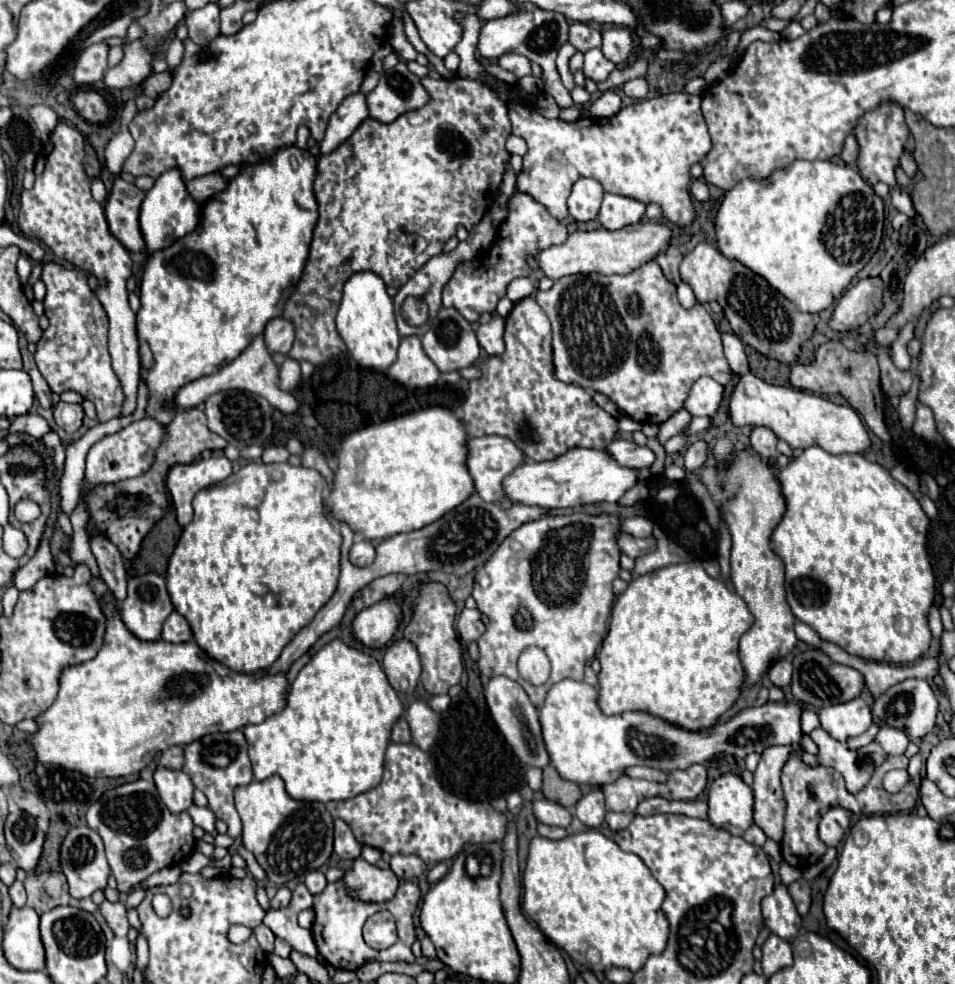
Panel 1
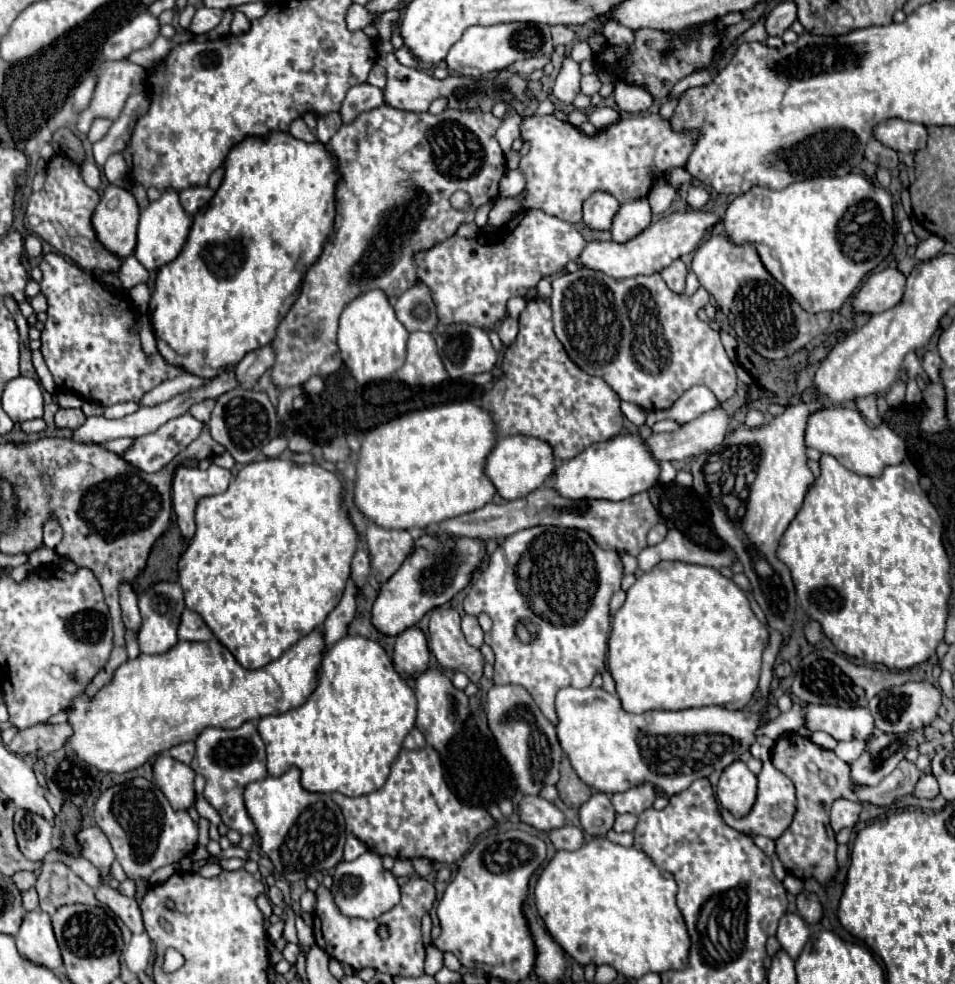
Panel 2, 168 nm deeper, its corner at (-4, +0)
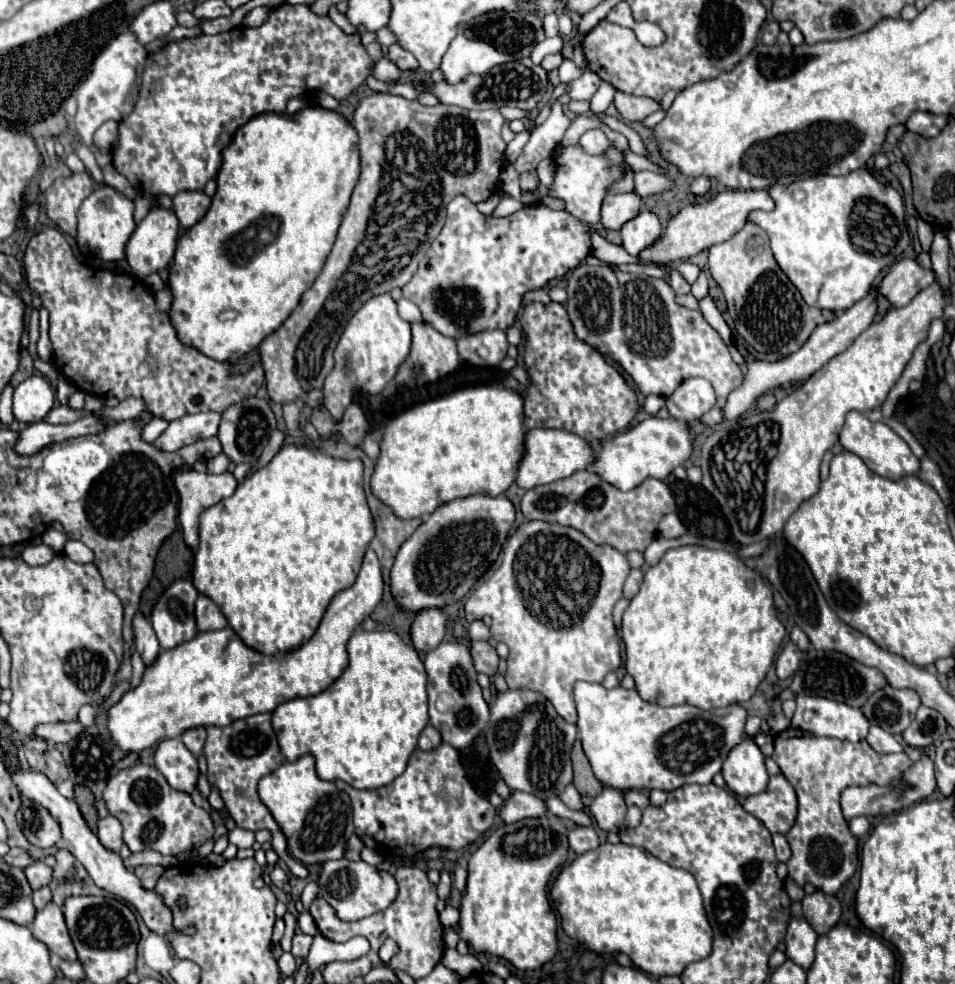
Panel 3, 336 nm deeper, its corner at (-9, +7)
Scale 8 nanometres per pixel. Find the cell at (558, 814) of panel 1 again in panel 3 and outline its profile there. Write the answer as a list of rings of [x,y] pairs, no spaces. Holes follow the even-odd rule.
[[[512,792],[506,800],[504,806],[500,808],[500,820],[504,824],[514,824],[522,818],[536,818],[546,814],[546,804],[526,792]]]

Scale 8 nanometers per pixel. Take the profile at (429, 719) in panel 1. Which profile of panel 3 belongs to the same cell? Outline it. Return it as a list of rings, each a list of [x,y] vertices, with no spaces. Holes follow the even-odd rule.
[[[462,640],[442,642],[424,654],[424,666],[428,672],[430,724],[442,734],[442,740],[452,744],[456,750],[470,746],[488,724],[488,704],[482,698],[480,684],[476,682],[476,670],[468,644]]]

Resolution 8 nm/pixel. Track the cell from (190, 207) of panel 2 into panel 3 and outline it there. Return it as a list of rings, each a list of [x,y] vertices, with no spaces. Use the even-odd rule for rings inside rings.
[[[180,192],[172,198],[172,202],[182,228],[192,228],[210,206],[210,198],[204,192]]]

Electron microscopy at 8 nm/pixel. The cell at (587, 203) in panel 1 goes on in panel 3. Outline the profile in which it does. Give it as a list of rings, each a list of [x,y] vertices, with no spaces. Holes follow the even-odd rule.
[[[634,192],[606,196],[602,204],[602,224],[606,230],[620,230],[628,220],[638,216],[640,198]]]

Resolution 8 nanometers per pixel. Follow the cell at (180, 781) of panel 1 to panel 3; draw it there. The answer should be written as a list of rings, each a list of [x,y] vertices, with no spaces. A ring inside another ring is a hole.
[[[180,738],[162,740],[154,754],[156,770],[164,774],[168,784],[180,792],[192,792],[198,780],[198,760]]]

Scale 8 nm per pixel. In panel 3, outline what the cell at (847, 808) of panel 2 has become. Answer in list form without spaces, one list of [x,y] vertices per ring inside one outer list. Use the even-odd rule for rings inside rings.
[[[922,754],[920,760],[912,762],[912,766],[902,772],[900,780],[896,786],[878,786],[878,784],[868,784],[868,786],[852,786],[842,792],[842,812],[846,820],[852,820],[856,816],[878,816],[878,814],[892,814],[898,812],[914,802],[920,802],[928,798],[936,790],[936,778],[934,778],[934,764],[932,760]]]

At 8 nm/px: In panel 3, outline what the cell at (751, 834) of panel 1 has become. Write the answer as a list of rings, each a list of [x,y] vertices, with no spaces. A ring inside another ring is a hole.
[[[776,834],[774,836],[774,850],[776,850],[776,858],[780,862],[788,862],[790,860],[790,846],[788,846],[788,840],[784,834]]]

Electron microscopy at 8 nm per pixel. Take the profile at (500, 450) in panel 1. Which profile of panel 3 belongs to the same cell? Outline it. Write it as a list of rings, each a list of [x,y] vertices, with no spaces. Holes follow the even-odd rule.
[[[536,428],[526,434],[526,454],[520,462],[516,484],[524,490],[530,490],[540,484],[550,484],[550,482],[568,478],[578,470],[586,470],[590,464],[594,464],[594,458],[596,458],[596,450],[578,434],[572,434],[566,430]]]

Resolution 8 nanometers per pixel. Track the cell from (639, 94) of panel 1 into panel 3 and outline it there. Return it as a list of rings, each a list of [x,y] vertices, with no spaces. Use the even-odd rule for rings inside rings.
[[[616,92],[614,96],[614,106],[620,112],[622,120],[626,122],[640,122],[646,116],[650,116],[652,112],[660,110],[660,104],[642,96],[632,96],[632,94],[624,94],[624,92]]]

